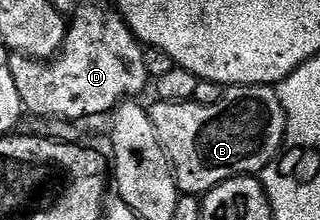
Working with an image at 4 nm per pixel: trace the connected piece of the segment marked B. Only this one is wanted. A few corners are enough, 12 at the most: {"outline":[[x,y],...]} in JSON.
{"outline":[[275,86],[149,110],[183,194],[262,175],[283,149]]}

